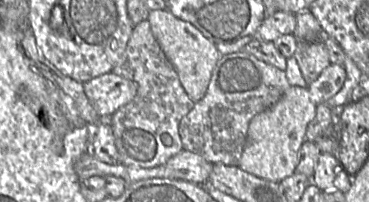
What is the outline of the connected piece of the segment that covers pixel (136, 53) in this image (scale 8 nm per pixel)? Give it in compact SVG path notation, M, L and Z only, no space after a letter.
M148 19L134 26L127 46L112 72L137 84L135 97L108 119L113 130L120 164L153 168L164 165L182 151L178 127L194 102L185 92L178 74L154 38Z

